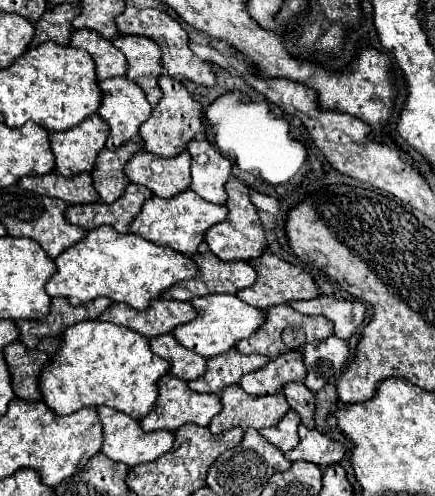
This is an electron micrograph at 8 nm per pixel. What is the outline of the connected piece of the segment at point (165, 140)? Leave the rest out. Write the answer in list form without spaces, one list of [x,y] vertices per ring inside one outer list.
[[[162,76],[158,80],[164,96],[162,100],[154,106],[150,120],[146,120],[140,128],[140,136],[144,140],[144,150],[158,156],[158,158],[174,158],[176,154],[184,152],[188,142],[194,140],[198,134],[204,132],[204,114],[202,114],[202,104],[188,92],[188,88],[172,78],[172,76]]]

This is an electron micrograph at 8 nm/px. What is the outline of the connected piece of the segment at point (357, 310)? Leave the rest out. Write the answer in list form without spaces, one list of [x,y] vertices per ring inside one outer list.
[[[318,296],[290,304],[302,314],[322,314],[334,322],[334,334],[348,340],[366,318],[366,304],[360,300],[346,300],[342,296]]]

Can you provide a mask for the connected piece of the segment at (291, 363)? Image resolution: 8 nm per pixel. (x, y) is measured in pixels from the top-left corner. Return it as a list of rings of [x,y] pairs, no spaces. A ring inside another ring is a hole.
[[[290,350],[284,356],[278,356],[268,366],[242,376],[238,382],[248,394],[278,394],[288,382],[302,382],[306,376],[304,356],[298,350]]]

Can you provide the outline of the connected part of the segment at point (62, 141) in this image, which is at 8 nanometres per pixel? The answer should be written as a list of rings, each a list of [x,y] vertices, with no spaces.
[[[98,114],[86,118],[72,130],[50,132],[52,152],[56,156],[56,172],[62,176],[78,176],[90,172],[106,140],[110,136],[110,126]]]

